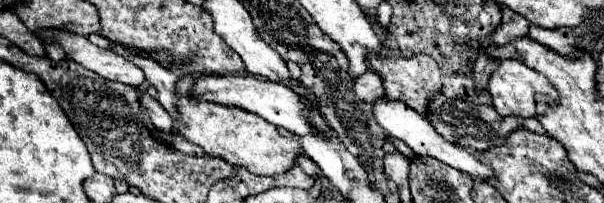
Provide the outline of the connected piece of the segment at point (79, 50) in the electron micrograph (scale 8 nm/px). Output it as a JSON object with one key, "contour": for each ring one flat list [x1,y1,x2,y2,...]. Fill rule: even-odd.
{"contour":[[40,31,40,33,50,41,58,41,64,47,68,59,74,59,76,63,98,73,104,79,120,81,130,87,140,87,146,83,144,71,140,67,136,67,132,61,120,57,114,51,104,51,92,45,86,37,68,35,68,31,56,31,56,33]]}

